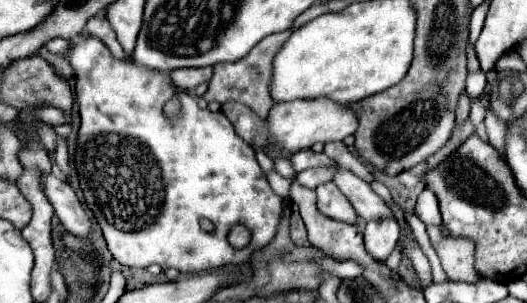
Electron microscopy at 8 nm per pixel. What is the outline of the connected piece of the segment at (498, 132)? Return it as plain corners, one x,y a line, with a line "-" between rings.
490,104
486,106
486,132
490,138
490,144
496,148
496,152
500,154
502,160
506,160
506,138
508,138
508,126
506,122
502,122
490,108

